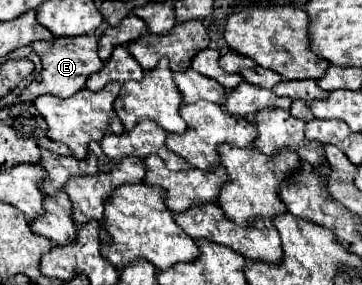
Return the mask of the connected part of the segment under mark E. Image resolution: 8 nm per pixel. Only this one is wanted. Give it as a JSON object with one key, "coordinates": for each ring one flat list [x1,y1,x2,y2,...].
{"coordinates":[[94,35,80,37,56,37,54,41,34,41,32,49,42,59,42,73,22,91,22,101,34,101,40,95,56,95,56,97,72,97,76,91,84,89,86,79,96,73,104,63,98,57,98,39]]}

